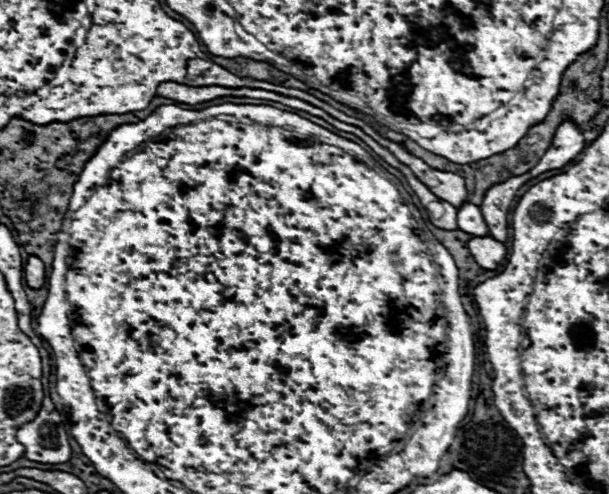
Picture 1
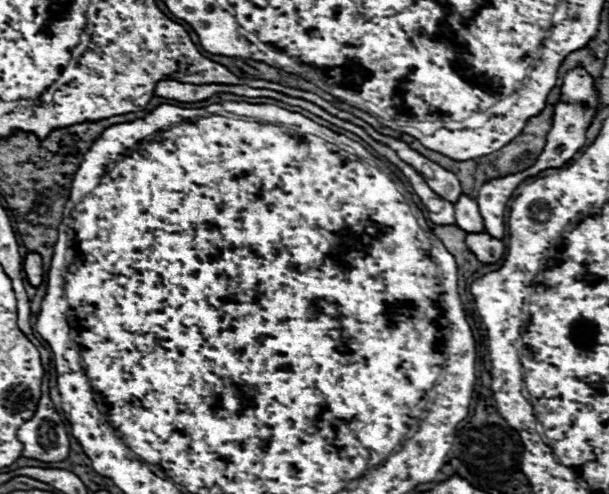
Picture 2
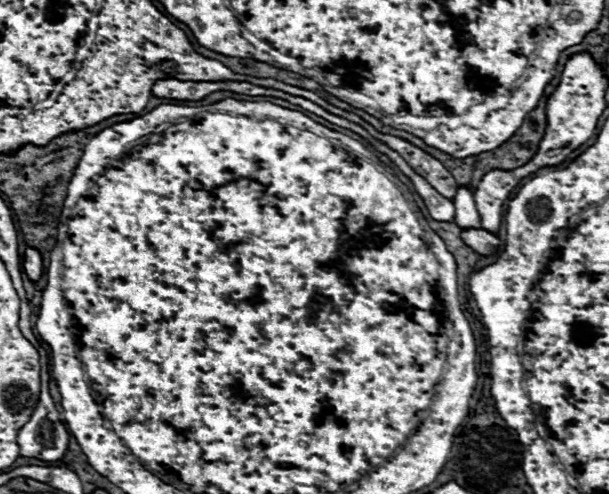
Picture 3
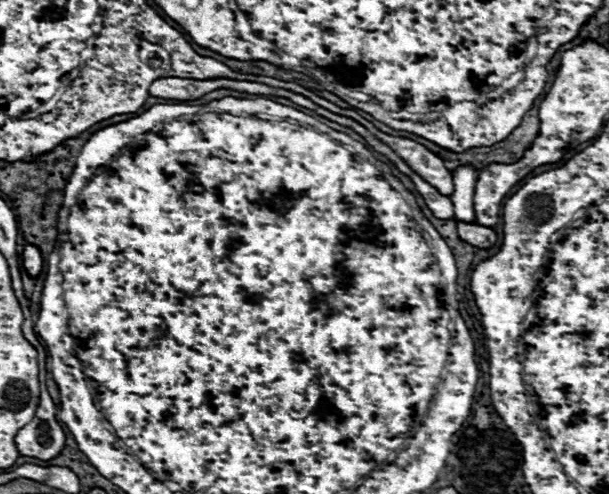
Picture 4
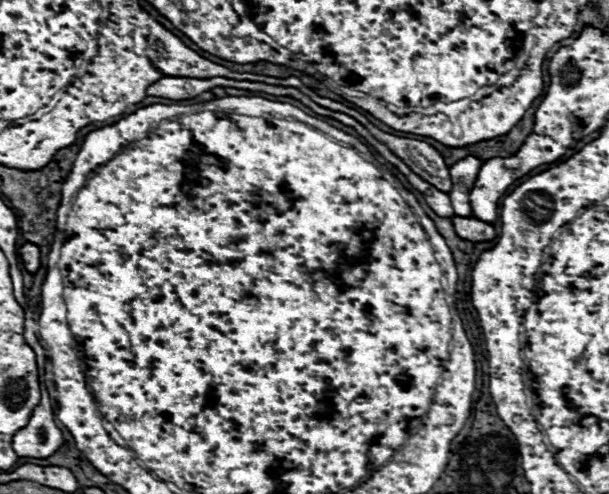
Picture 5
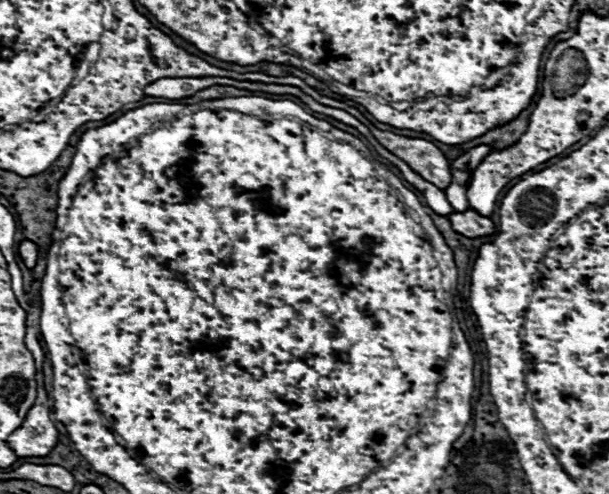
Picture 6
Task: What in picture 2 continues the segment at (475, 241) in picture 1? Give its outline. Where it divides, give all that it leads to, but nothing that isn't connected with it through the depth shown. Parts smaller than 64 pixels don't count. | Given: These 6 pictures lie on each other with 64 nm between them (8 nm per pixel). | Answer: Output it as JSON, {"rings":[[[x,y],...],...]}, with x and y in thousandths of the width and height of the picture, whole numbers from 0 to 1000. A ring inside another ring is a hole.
{"rings":[[[798,470],[768,474],[765,478],[765,498],[772,502],[772,510],[791,534],[814,534],[828,518],[828,510],[831,510],[831,498],[824,494],[824,486],[814,486],[805,474],[798,474]]]}

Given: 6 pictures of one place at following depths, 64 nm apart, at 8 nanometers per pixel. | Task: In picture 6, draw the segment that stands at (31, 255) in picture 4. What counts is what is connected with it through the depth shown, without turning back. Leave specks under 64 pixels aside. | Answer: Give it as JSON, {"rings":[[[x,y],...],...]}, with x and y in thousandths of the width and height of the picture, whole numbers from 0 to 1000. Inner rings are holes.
{"rings":[[[49,486],[33,490],[30,514],[33,514],[36,530],[39,530],[46,543],[56,543],[56,538],[59,538],[59,526],[62,526],[62,498],[59,498],[56,490],[49,490]]]}

